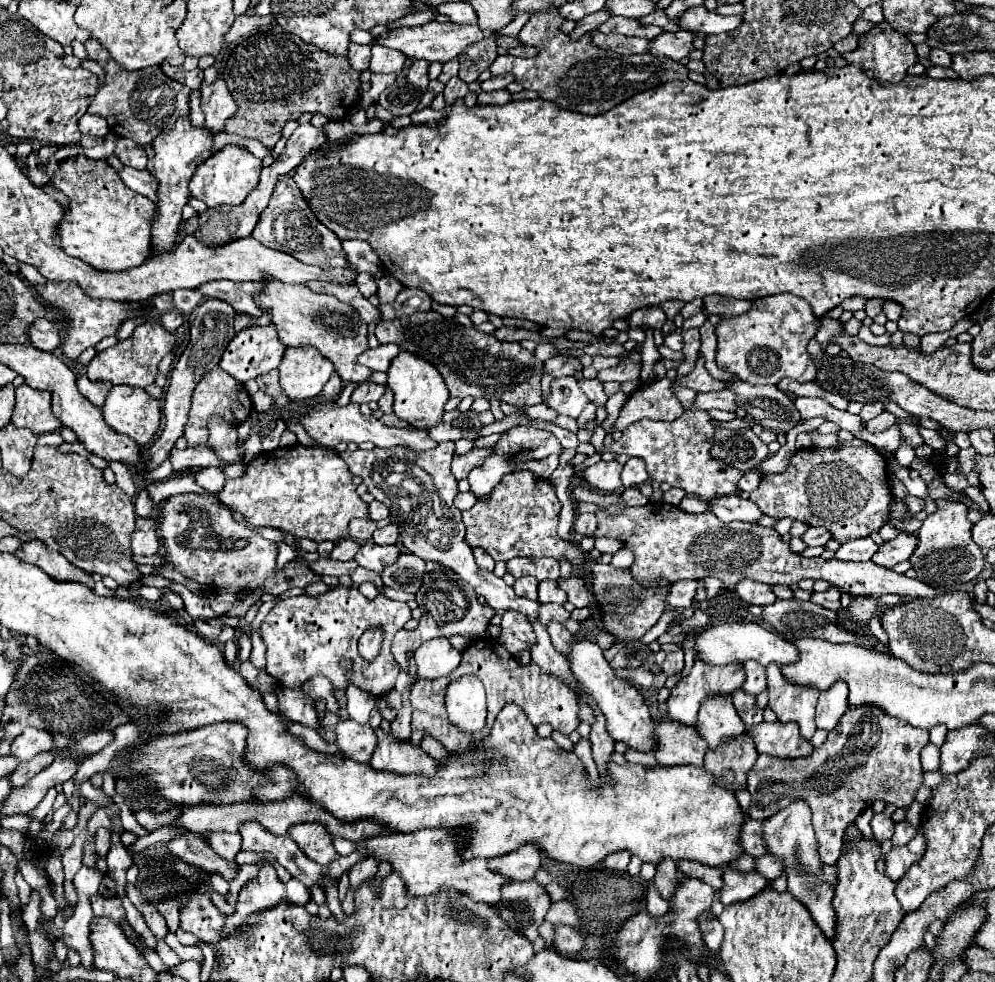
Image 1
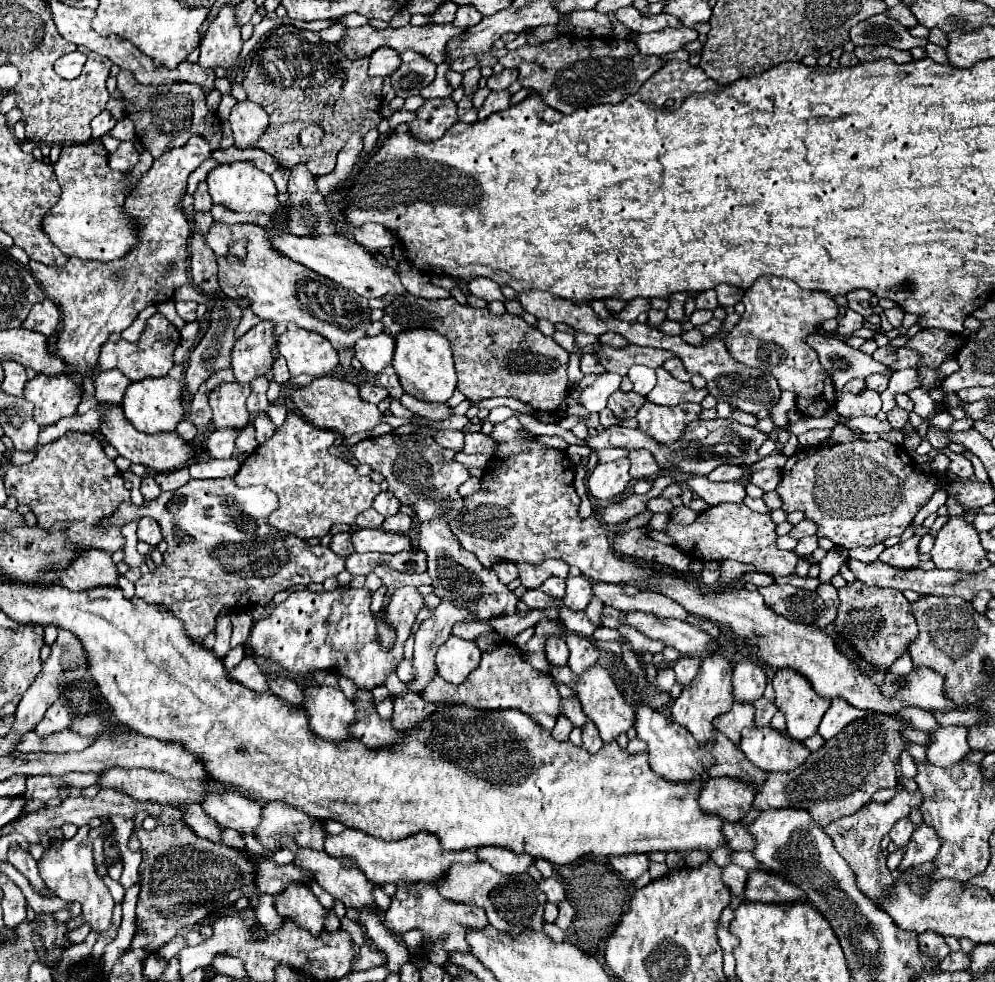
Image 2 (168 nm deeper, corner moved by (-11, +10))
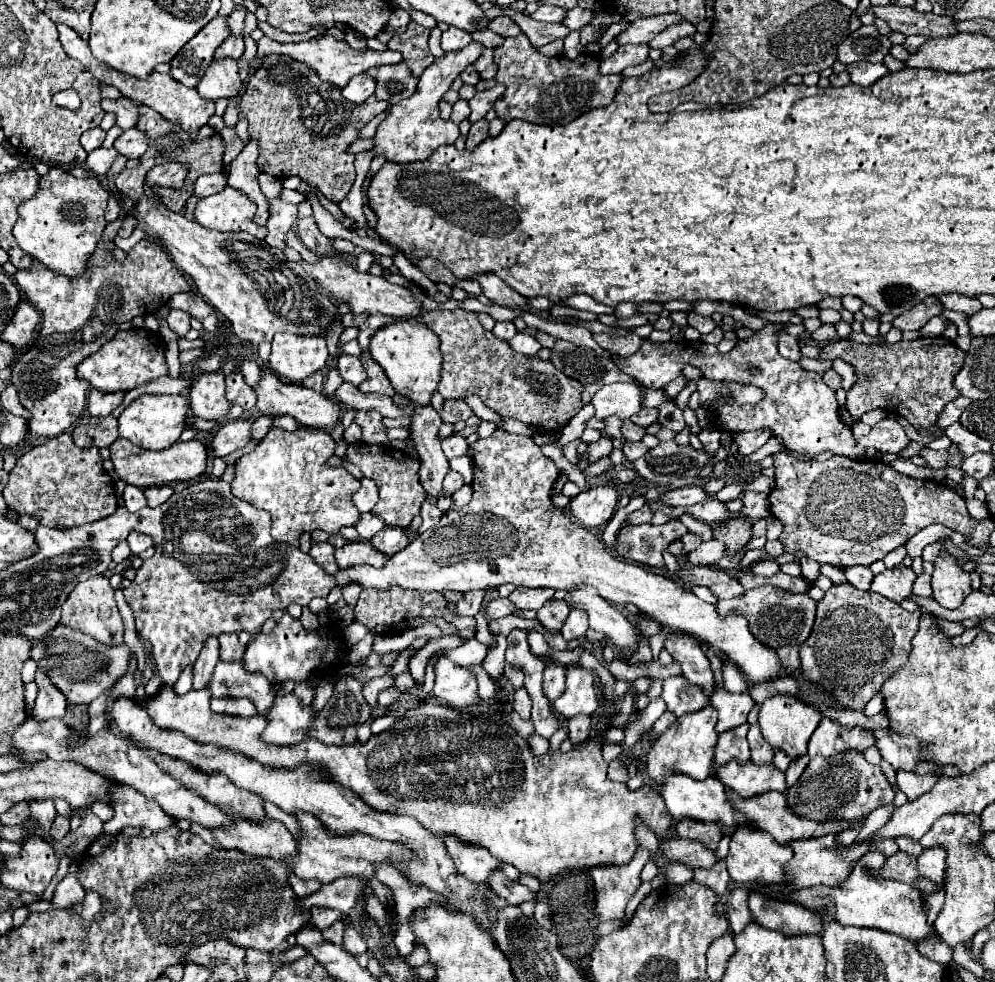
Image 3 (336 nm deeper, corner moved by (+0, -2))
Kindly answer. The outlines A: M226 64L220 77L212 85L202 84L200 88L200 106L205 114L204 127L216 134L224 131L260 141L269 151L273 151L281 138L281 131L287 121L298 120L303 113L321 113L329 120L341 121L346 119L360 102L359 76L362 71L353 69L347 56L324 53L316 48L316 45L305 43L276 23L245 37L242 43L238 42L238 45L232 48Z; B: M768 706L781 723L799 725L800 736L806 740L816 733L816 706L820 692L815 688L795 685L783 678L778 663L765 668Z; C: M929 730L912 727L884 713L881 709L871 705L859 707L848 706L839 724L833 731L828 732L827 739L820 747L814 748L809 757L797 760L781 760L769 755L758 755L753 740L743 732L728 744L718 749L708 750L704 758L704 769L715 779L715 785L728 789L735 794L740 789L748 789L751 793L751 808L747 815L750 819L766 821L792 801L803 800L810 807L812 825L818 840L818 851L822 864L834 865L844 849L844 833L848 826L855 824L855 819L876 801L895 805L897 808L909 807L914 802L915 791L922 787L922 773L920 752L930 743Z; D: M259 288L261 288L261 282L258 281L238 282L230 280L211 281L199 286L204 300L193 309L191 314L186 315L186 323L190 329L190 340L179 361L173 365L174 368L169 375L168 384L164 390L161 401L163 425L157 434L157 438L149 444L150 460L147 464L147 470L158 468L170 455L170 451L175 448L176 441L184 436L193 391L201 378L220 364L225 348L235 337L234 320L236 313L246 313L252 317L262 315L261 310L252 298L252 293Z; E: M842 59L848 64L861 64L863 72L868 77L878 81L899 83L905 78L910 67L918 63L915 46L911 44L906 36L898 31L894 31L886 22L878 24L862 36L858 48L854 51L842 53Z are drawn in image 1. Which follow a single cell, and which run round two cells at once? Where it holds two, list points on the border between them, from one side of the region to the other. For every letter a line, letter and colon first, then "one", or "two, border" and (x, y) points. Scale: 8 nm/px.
A: two, border (220, 77), (223, 79), (236, 105), (236, 112), (225, 123), (225, 131)
B: one
C: two, border (758, 755), (747, 773), (746, 787)
D: two, border (204, 298), (213, 297), (225, 300), (236, 312)
E: one

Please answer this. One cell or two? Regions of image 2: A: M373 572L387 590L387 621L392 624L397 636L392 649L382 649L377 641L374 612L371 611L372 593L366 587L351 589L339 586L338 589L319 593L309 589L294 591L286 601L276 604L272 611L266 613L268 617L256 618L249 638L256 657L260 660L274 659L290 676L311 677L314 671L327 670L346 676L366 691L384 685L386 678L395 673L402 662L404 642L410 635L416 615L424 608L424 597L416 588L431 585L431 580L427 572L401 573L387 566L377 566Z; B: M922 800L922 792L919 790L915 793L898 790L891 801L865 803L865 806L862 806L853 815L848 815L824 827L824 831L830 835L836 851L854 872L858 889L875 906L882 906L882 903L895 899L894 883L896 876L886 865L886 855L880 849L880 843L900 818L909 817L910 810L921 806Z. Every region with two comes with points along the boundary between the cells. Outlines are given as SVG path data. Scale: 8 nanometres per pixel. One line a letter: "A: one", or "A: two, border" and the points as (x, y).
A: two, border (416, 586), (400, 586), (388, 598), (386, 605)
B: one

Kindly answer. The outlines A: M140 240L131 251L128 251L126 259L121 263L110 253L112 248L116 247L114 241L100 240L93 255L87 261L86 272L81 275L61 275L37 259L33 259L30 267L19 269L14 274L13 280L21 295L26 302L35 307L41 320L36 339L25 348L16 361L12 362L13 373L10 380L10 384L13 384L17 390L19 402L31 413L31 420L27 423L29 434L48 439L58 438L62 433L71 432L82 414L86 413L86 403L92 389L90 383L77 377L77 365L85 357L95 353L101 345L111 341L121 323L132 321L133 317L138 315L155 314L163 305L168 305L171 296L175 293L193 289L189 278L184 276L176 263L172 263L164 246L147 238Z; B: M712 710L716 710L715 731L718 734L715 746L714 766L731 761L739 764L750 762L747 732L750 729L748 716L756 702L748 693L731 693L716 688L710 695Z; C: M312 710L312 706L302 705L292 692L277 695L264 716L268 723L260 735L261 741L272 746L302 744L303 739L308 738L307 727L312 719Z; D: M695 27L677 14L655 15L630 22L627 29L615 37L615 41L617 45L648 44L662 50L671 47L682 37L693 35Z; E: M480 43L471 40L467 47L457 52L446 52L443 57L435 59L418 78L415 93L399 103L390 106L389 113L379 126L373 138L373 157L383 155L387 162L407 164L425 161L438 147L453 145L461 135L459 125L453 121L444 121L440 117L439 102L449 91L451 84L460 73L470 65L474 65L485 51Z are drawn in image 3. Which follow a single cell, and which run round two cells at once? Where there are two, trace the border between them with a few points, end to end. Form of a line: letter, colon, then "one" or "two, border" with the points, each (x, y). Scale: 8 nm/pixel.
A: one
B: two, border (747, 723), (745, 722), (742, 725), (724, 730), (718, 734)
C: one
D: two, border (684, 21), (674, 22), (667, 26), (647, 43)
E: one

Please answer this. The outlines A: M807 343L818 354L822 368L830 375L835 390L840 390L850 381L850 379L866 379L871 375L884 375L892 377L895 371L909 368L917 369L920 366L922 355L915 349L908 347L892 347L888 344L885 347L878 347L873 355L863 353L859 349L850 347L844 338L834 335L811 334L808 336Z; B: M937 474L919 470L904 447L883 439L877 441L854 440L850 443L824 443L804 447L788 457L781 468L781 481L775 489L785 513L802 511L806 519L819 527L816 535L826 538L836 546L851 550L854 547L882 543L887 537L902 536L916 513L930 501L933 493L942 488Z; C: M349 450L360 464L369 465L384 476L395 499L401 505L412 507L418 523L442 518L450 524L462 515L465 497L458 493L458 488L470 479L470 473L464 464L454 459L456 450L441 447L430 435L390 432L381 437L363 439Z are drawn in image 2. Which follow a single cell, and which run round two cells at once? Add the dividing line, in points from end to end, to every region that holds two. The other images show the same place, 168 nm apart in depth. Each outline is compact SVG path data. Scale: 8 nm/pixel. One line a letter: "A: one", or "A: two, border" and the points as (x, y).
A: two, border (872, 355), (876, 360), (895, 370)
B: one
C: one

